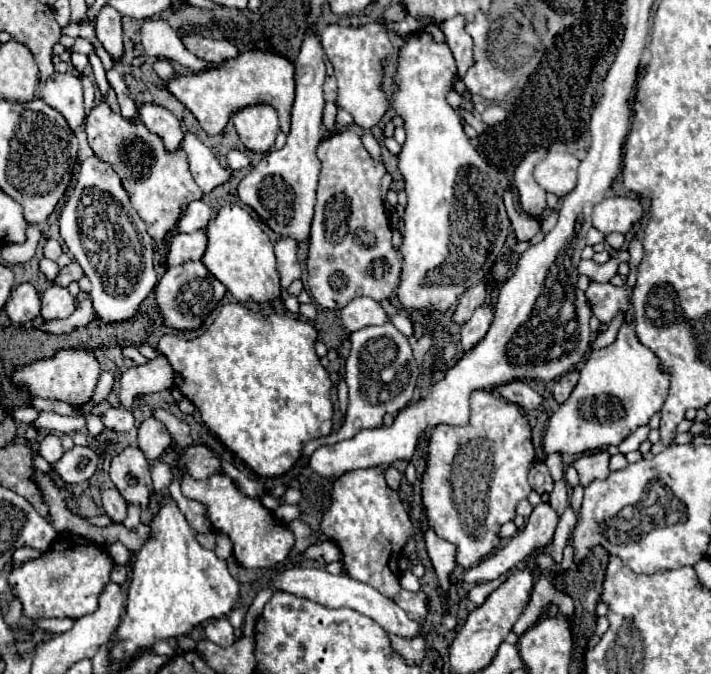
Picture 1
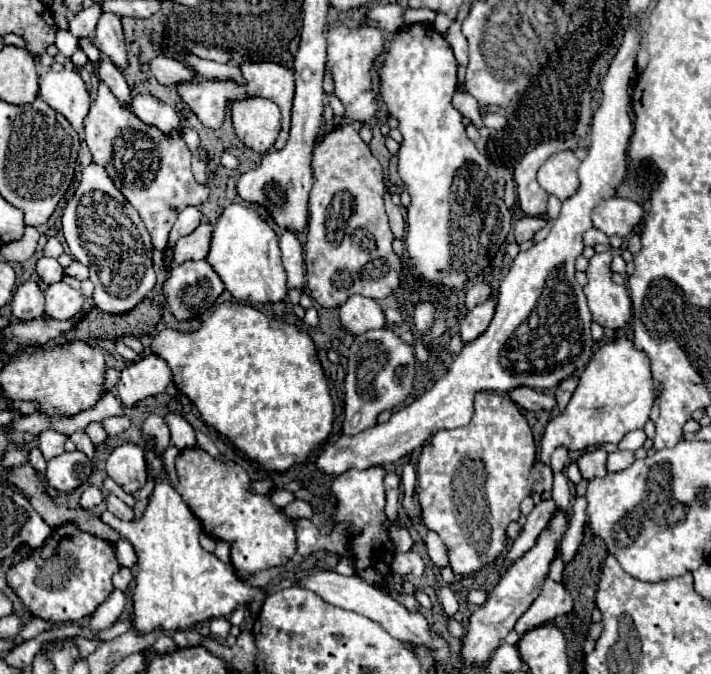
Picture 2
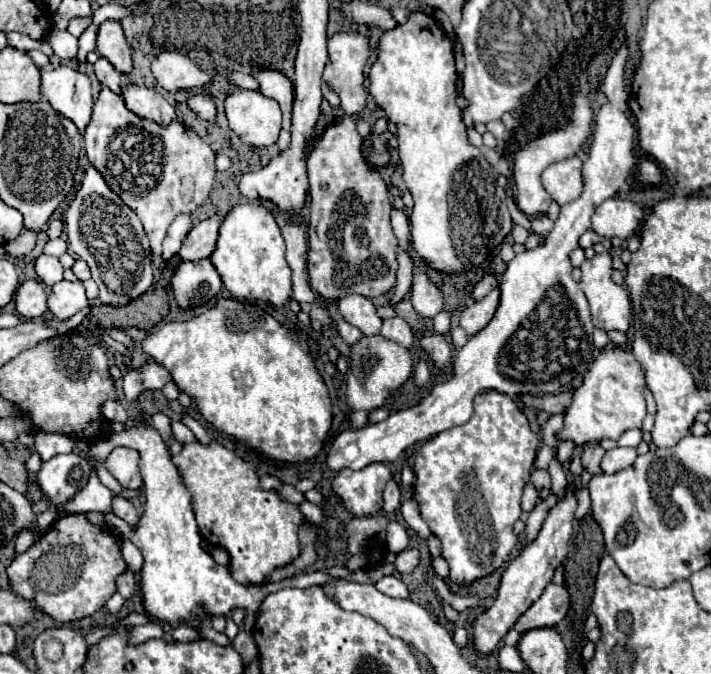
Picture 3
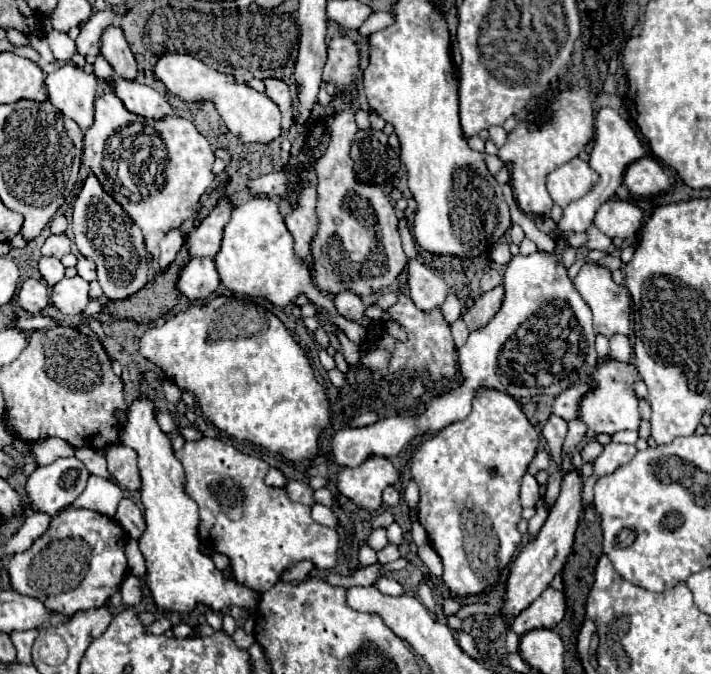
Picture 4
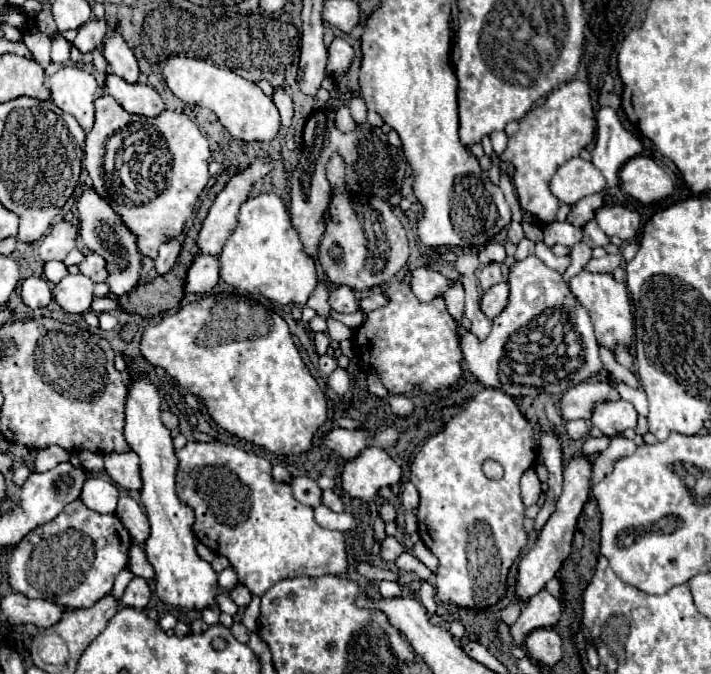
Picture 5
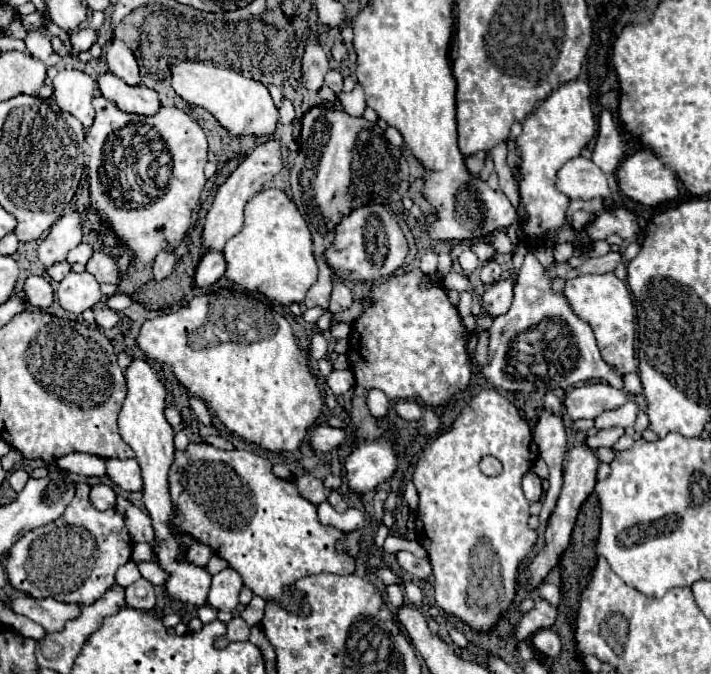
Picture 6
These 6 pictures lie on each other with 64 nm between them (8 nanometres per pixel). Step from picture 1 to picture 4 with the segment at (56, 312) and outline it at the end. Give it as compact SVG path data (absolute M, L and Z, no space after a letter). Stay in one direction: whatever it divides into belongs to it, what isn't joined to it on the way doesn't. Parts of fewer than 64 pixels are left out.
M80 276L62 278L52 290L54 308L58 308L66 316L82 314L88 300L90 300L88 290L90 290L90 284Z

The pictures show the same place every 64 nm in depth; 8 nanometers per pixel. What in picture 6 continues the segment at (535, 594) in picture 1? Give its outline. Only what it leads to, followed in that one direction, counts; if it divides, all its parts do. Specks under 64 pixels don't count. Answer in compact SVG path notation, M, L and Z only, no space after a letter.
M536 600L536 608L524 614L524 618L516 626L516 640L528 640L534 636L538 630L546 630L554 624L556 620L556 608L552 608L544 600Z

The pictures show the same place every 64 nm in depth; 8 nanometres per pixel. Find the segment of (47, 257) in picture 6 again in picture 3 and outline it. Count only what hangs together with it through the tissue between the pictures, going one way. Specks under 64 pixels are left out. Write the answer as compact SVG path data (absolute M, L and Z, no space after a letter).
M50 238L50 240L46 242L46 246L44 246L44 254L56 256L56 258L60 258L66 250L68 250L68 244L66 244L66 240L62 240L62 238Z

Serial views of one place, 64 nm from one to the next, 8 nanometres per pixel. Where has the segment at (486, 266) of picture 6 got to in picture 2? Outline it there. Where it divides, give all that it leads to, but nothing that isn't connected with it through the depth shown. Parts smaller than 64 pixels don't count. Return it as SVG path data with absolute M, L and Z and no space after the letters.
M480 282L480 284L472 286L472 288L468 290L468 294L466 294L466 308L470 310L470 308L474 308L476 304L480 304L482 300L486 300L486 298L490 296L490 292L492 292L492 288L490 288L488 282Z

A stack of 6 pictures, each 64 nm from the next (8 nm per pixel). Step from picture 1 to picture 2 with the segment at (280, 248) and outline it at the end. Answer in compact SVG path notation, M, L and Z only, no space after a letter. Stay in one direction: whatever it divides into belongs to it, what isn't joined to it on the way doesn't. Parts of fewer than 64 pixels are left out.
M284 230L280 236L280 248L282 248L282 262L288 272L288 288L296 288L304 294L306 292L304 246L298 234L292 230Z

